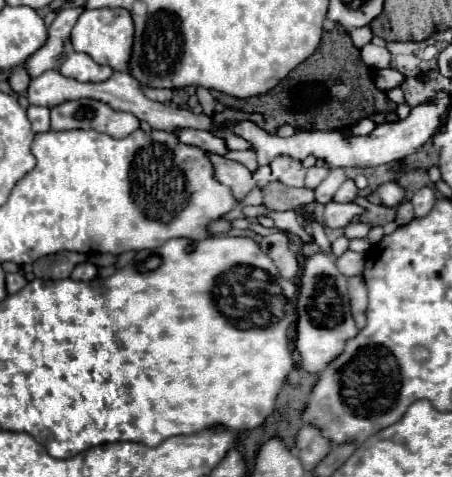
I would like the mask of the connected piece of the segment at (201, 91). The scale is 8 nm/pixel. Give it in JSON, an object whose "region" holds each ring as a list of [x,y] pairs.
{"region":[[[197,88],[197,96],[199,96],[199,104],[203,106],[203,112],[205,114],[213,114],[213,96],[209,94],[209,90],[205,88]]]}

